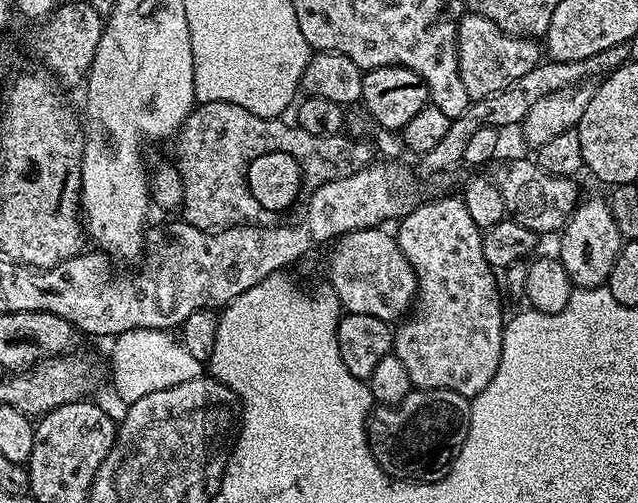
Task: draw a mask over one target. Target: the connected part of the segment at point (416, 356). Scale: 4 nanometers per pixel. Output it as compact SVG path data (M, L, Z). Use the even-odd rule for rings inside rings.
M460 197L419 202L418 208L404 216L397 227L400 249L418 279L418 294L412 310L397 324L392 353L400 357L404 369L408 369L408 377L415 388L448 389L467 397L479 395L488 381L496 377L504 326L502 299L498 296L498 279L494 276L497 274L495 268L484 261L483 228L472 221Z

